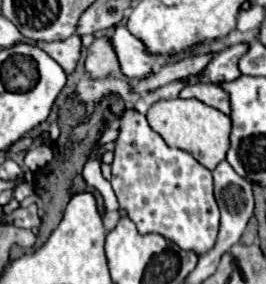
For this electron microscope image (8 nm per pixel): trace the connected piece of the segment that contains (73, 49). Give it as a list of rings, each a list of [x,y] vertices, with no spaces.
[[[74,34],[64,42],[36,42],[36,46],[42,48],[50,58],[54,58],[66,74],[70,74],[70,72],[74,72],[78,60],[80,60],[82,40],[78,34]]]

